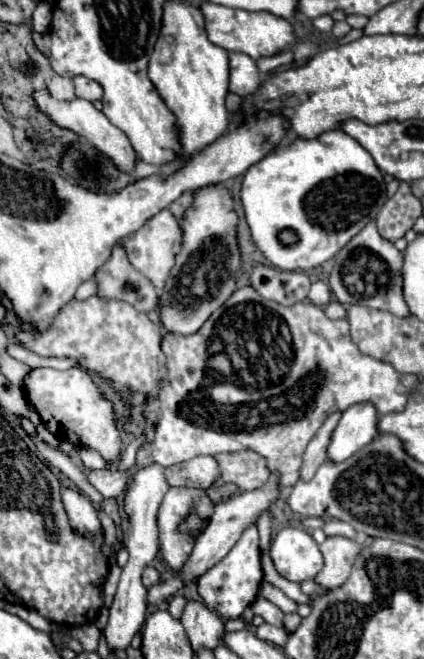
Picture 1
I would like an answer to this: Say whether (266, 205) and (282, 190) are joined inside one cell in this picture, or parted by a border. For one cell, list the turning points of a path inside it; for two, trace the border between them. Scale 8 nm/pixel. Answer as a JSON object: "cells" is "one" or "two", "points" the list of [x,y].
{"cells":"one","points":[[274,196]]}

